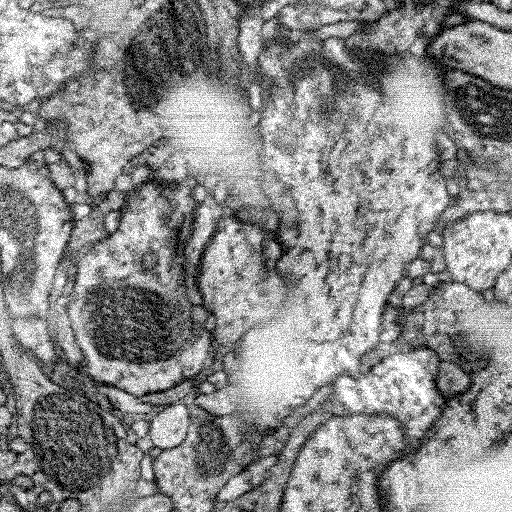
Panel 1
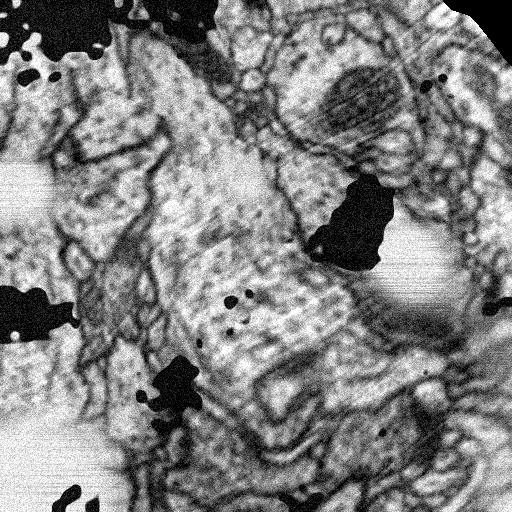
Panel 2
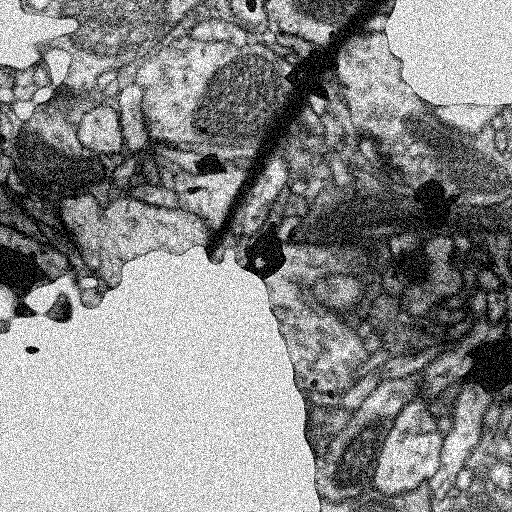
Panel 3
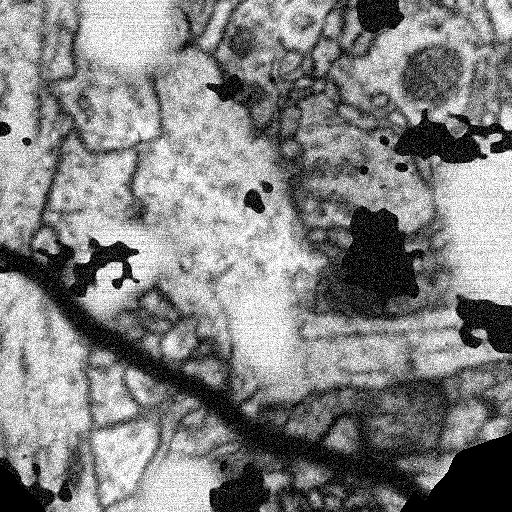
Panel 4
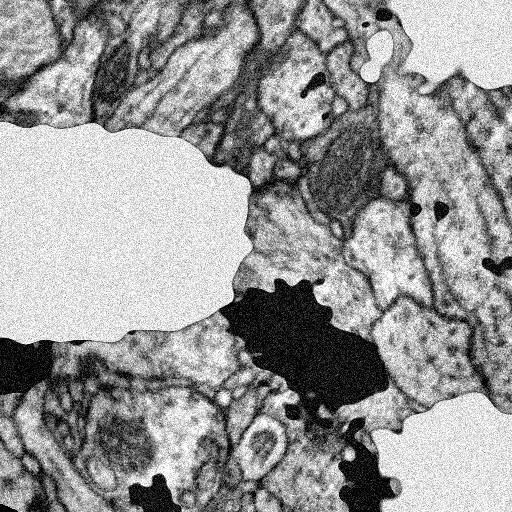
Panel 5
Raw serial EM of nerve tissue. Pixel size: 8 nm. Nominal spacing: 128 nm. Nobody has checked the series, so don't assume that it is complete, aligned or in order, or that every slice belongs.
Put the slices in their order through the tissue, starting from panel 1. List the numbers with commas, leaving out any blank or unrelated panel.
1, 3, 2, 4, 5

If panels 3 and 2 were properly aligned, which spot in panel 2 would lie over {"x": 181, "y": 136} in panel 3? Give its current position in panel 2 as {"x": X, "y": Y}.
{"x": 286, "y": 109}

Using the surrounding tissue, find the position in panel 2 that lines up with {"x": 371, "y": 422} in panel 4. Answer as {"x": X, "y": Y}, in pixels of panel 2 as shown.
{"x": 395, "y": 439}

